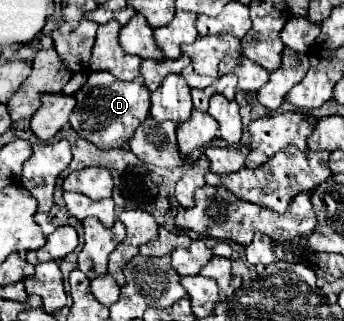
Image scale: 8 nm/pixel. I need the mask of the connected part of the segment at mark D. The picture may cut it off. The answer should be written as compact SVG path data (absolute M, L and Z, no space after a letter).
M91 72L87 84L73 94L77 100L75 112L71 114L69 122L71 128L87 142L95 144L99 150L123 148L135 128L149 116L149 90L143 80L117 80L111 72Z

